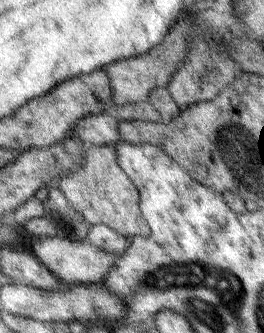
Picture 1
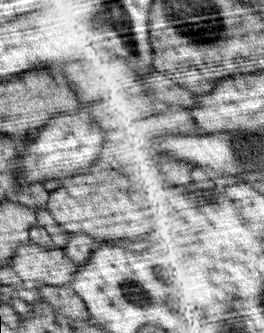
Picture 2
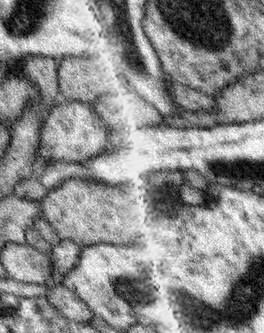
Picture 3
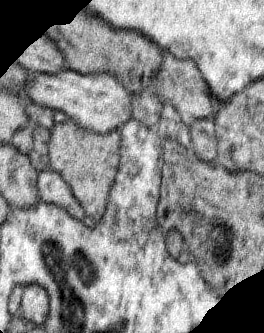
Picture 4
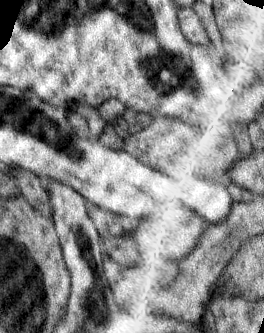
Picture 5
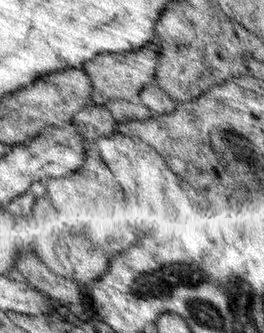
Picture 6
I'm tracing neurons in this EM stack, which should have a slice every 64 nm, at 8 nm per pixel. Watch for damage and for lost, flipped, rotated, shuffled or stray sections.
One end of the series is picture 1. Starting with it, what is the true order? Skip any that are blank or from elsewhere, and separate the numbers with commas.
1, 6, 4, 2, 3, 5

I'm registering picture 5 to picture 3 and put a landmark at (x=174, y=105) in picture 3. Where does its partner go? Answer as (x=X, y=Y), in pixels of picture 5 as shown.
(x=66, y=204)

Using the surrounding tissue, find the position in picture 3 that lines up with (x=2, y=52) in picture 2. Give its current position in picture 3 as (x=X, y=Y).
(x=2, y=53)

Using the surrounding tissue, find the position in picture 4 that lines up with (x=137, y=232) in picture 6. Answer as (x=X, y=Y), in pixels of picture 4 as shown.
(x=82, y=213)

